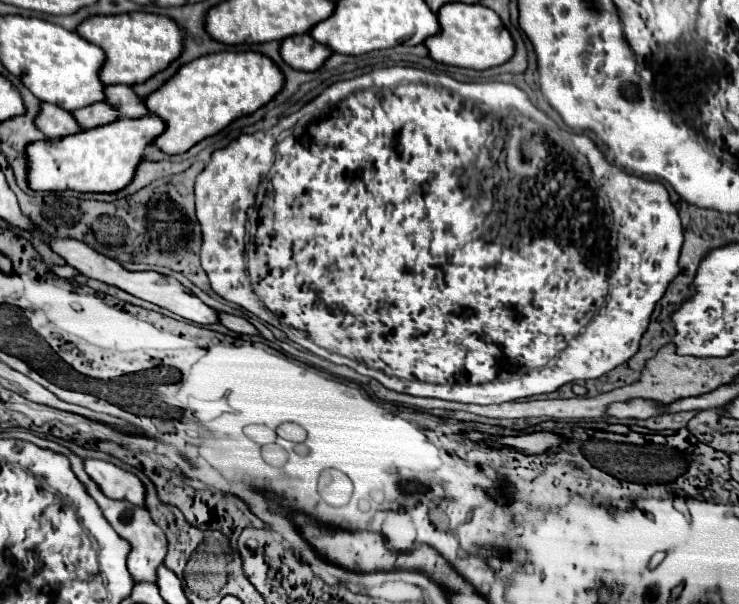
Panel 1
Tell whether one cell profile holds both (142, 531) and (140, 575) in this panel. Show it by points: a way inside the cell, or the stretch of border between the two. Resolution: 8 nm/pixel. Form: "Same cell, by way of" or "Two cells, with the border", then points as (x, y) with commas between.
Same cell, by way of (142, 553)

